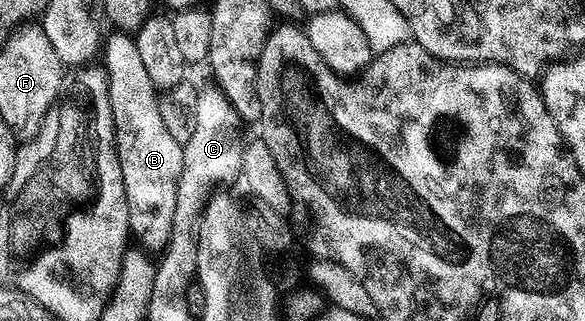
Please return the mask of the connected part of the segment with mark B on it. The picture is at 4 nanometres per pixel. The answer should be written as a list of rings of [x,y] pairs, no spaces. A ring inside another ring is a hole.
[[[113,34],[104,39],[104,70],[110,80],[108,97],[114,118],[114,146],[118,149],[120,173],[124,177],[130,234],[142,251],[161,253],[166,250],[172,237],[176,189],[184,165],[183,144],[168,133],[160,117],[160,95],[144,70],[137,42],[129,34]]]

